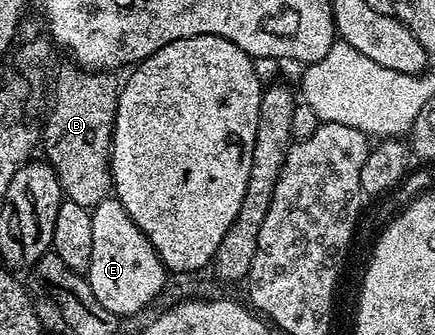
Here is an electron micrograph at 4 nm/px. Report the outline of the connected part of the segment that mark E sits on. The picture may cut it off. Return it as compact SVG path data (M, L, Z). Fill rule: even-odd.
M106 198L91 209L91 266L87 279L95 298L107 306L119 318L141 312L161 292L167 269L159 258L155 246L135 226L135 222L123 210L115 198Z

